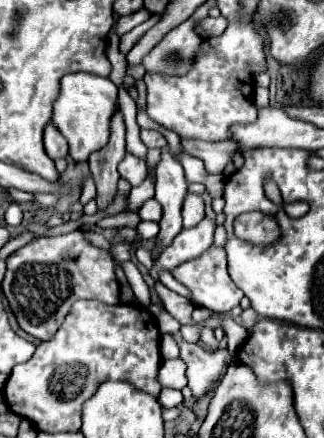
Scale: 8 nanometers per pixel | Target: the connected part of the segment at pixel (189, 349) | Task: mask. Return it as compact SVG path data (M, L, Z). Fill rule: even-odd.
M180 341L180 357L188 365L188 387L196 399L202 399L210 387L220 379L222 369L232 361L230 353L208 353L200 345Z

